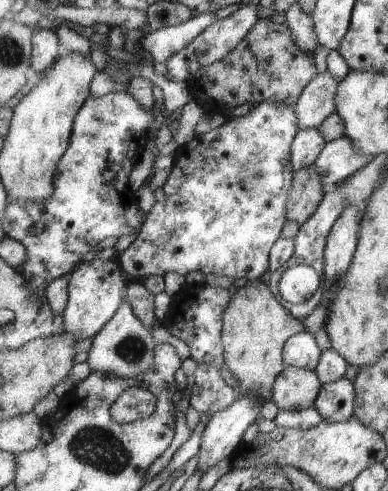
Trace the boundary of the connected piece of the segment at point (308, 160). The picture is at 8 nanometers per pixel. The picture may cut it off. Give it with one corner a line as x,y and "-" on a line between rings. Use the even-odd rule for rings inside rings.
318,128
300,129
291,150
291,163
294,170
299,171
313,165
326,143
326,139

